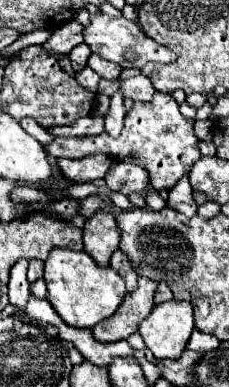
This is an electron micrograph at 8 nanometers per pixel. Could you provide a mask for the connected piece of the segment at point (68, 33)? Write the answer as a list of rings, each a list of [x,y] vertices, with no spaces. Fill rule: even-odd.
[[[71,19],[69,23],[57,27],[43,47],[47,51],[69,53],[75,45],[81,45],[81,43],[83,43],[83,25],[79,25],[77,19]]]

